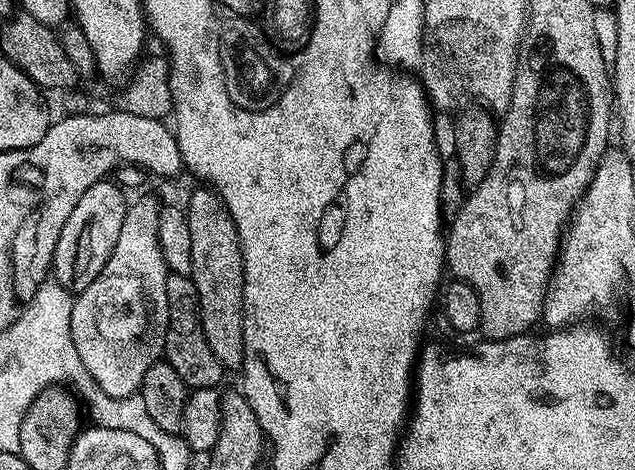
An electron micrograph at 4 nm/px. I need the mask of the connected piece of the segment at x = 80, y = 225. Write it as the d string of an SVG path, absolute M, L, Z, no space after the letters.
M109 179L99 180L87 187L87 191L83 191L83 199L79 199L79 203L75 203L75 211L71 211L71 219L63 223L63 231L55 247L51 273L70 293L76 295L83 292L96 279L99 271L103 271L111 251L115 251L115 243L119 239L119 230L123 227L127 208L124 196L126 194L120 185Z

